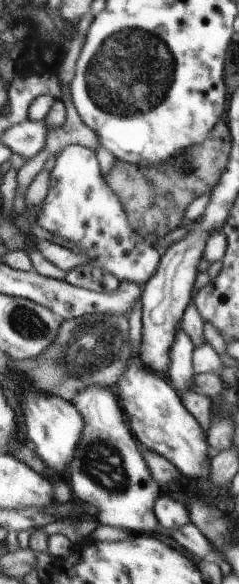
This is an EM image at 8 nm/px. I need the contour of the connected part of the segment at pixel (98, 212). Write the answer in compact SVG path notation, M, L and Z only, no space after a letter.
M68 145L54 157L54 166L49 171L48 190L39 206L37 224L44 230L77 244L78 248L82 250L77 254L83 255L86 252L96 258L96 261L90 265L104 269L118 278L119 282L130 281L142 287L156 272L157 266L160 264L160 251L150 248L144 239L137 237L131 231L121 204L104 182L94 152L82 145Z

